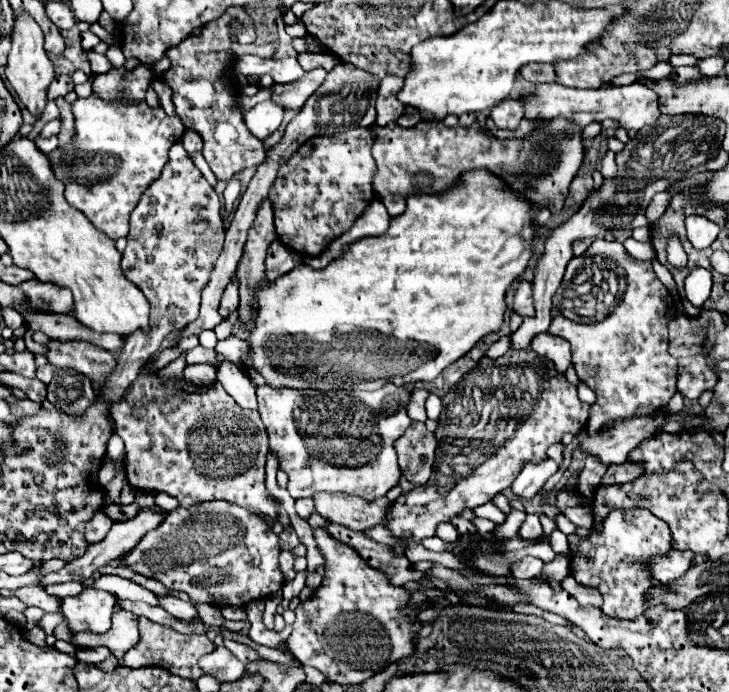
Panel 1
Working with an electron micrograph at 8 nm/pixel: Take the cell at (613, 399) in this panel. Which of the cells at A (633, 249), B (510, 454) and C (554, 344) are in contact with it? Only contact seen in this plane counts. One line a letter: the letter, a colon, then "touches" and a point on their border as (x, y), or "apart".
A: touches (631, 256)
B: touches (587, 418)
C: touches (566, 340)

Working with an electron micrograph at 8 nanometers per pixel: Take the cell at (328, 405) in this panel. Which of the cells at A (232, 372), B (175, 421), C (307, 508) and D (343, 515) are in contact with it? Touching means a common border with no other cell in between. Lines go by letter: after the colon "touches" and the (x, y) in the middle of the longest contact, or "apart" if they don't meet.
A: touches (256, 396)
B: touches (265, 429)
C: touches (303, 497)
D: touches (350, 494)

